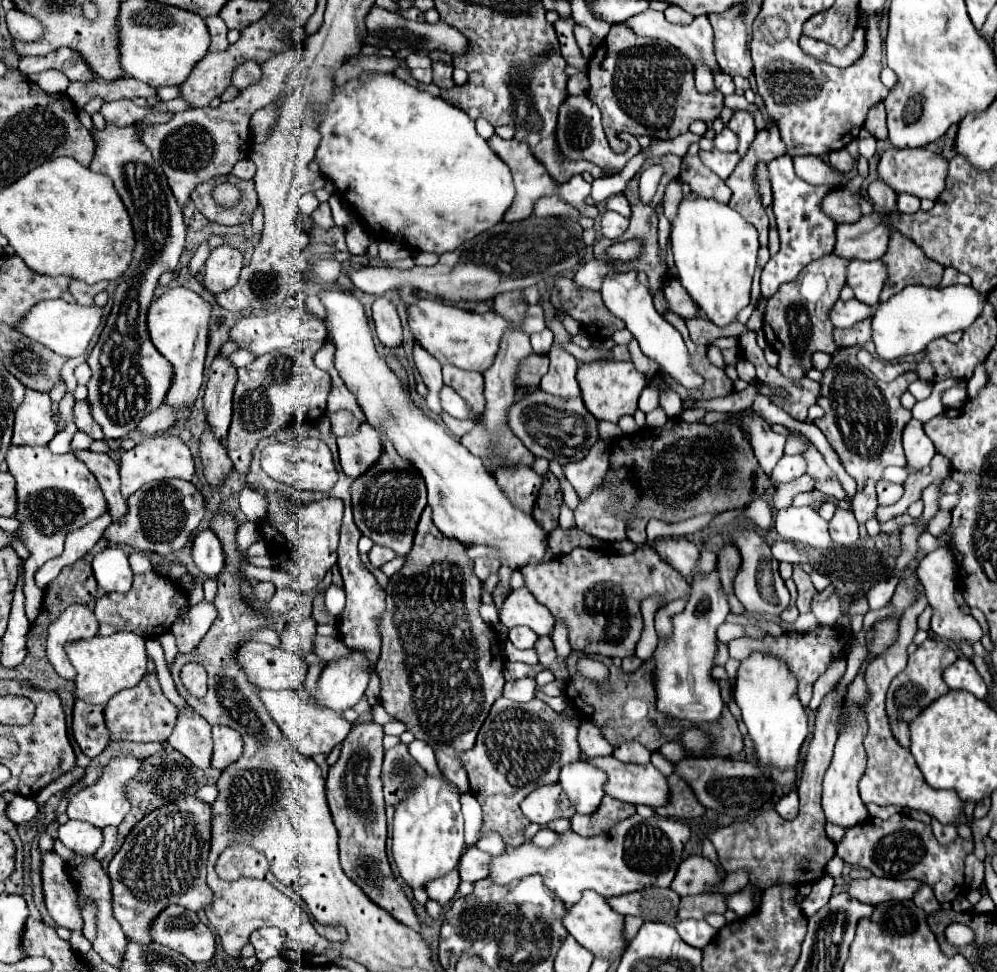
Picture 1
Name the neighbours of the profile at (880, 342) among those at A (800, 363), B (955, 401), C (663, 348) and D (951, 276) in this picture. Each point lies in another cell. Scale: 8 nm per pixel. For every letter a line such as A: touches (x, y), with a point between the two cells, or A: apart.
A: apart
B: apart
C: apart
D: touches (953, 284)

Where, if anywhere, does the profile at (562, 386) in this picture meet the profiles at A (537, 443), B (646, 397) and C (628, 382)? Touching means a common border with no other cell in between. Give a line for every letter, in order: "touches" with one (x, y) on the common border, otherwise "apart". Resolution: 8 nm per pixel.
A: touches (558, 396)
B: apart
C: touches (577, 380)

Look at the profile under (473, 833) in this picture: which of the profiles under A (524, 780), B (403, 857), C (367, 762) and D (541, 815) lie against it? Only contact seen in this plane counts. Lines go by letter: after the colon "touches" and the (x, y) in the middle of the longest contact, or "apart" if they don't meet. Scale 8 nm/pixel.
A: touches (481, 810)
B: touches (463, 819)
C: apart
D: apart

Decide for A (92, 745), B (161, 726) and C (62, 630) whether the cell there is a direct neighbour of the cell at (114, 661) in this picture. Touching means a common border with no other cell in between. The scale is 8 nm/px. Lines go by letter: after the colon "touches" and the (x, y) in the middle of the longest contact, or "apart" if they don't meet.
A: touches (90, 704)
B: touches (125, 688)
C: touches (67, 654)

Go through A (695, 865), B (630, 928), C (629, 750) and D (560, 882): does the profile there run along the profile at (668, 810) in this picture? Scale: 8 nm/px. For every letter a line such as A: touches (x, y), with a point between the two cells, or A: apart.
A: apart
B: apart
C: apart
D: touches (671, 818)

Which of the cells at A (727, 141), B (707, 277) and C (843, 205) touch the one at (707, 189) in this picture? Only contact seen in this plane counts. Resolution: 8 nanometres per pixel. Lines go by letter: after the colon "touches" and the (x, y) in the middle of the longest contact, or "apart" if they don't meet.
A: apart
B: touches (709, 197)
C: apart

